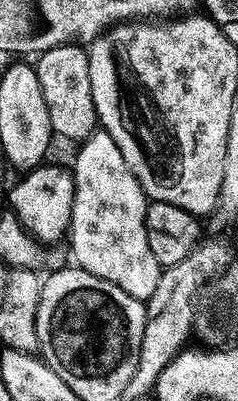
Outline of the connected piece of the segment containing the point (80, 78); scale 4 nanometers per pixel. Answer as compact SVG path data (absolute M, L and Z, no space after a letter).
M70 43L44 50L37 59L35 68L43 99L47 103L52 132L58 138L59 136L66 137L67 140L74 141L74 143L84 141L94 133L99 125L95 103L91 99L88 52L80 44Z

